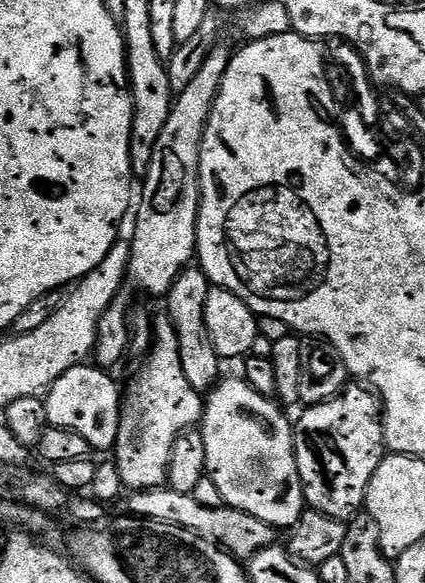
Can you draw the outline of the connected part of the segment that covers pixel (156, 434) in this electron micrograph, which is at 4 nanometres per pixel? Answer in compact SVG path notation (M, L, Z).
M170 316L154 317L153 343L142 364L143 369L136 374L135 381L125 388L119 437L113 449L113 463L121 470L124 489L132 493L149 492L168 483L177 438L192 431L202 421L205 411L204 397L189 386L185 370L181 370L177 330Z

